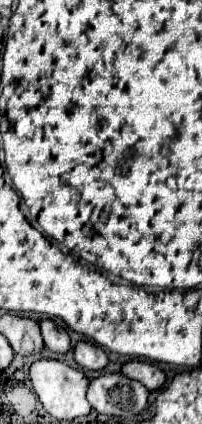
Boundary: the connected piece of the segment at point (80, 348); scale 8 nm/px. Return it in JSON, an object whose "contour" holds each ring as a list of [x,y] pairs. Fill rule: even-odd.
{"contour":[[[79,340],[73,348],[73,354],[75,354],[75,362],[87,370],[101,370],[107,364],[105,350],[87,340]]]}

